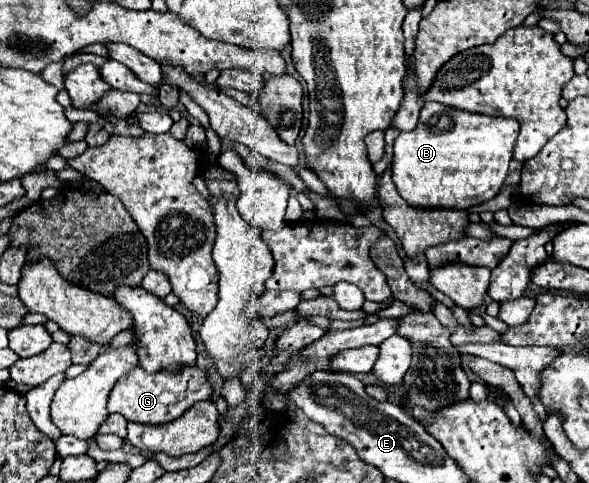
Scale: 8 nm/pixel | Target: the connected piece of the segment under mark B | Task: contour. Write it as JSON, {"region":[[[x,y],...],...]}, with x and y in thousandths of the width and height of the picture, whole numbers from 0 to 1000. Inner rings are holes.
{"region":[[[722,213],[708,263],[681,275],[667,296],[667,379],[677,404],[705,433],[793,437],[847,400],[861,366],[878,280],[881,255],[874,246],[786,234],[749,213]]]}

